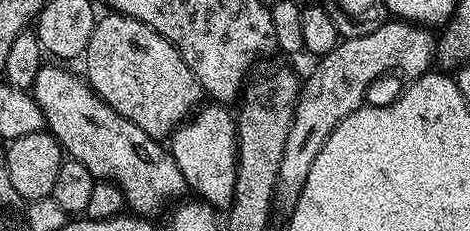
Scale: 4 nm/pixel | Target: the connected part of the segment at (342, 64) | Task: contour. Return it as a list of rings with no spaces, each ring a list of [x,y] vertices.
[[[388,19],[368,35],[339,40],[336,48],[315,64],[318,66],[311,71],[310,78],[301,82],[288,143],[284,143],[284,159],[280,159],[280,175],[274,192],[279,210],[293,209],[300,199],[300,191],[304,191],[308,171],[312,171],[312,163],[316,163],[316,155],[320,155],[328,135],[332,135],[348,115],[363,108],[366,92],[373,81],[380,80],[393,69],[403,69],[407,82],[431,72],[436,61],[436,37],[430,33],[433,32],[429,28],[419,27],[413,21]]]

